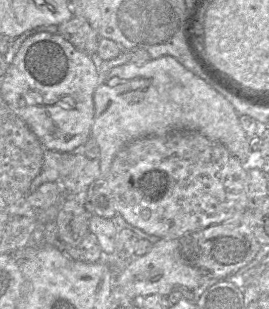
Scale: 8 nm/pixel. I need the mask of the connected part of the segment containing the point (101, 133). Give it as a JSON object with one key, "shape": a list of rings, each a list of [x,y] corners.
{"shape":[[[161,56],[157,59],[150,59],[144,64],[135,64],[133,62],[129,62],[120,66],[116,66],[109,71],[106,75],[105,82],[98,84],[94,91],[93,95],[94,101],[94,123],[91,129],[91,136],[95,139],[97,145],[99,146],[100,155],[99,155],[99,163],[100,163],[100,172],[101,178],[106,178],[107,174],[110,171],[111,164],[116,154],[128,143],[133,140],[139,138],[146,138],[151,136],[165,136],[172,131],[195,131],[211,141],[218,142],[226,147],[226,149],[235,156],[241,163],[245,162],[246,159],[250,155],[250,146],[249,146],[249,137],[244,132],[243,128],[239,123],[239,115],[235,111],[232,104],[222,96],[216,89],[214,89],[211,85],[209,85],[206,81],[201,79],[200,77],[193,74],[191,71],[186,69],[177,59],[172,56]]]}

